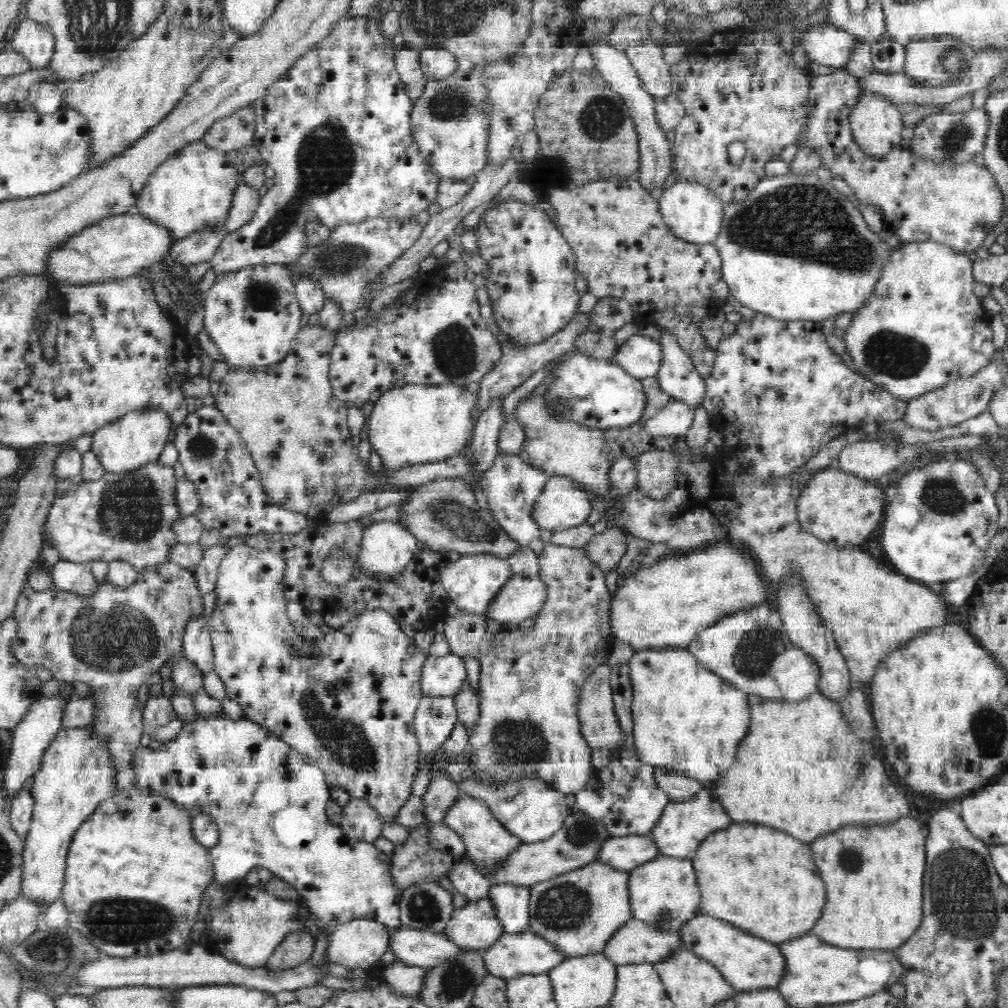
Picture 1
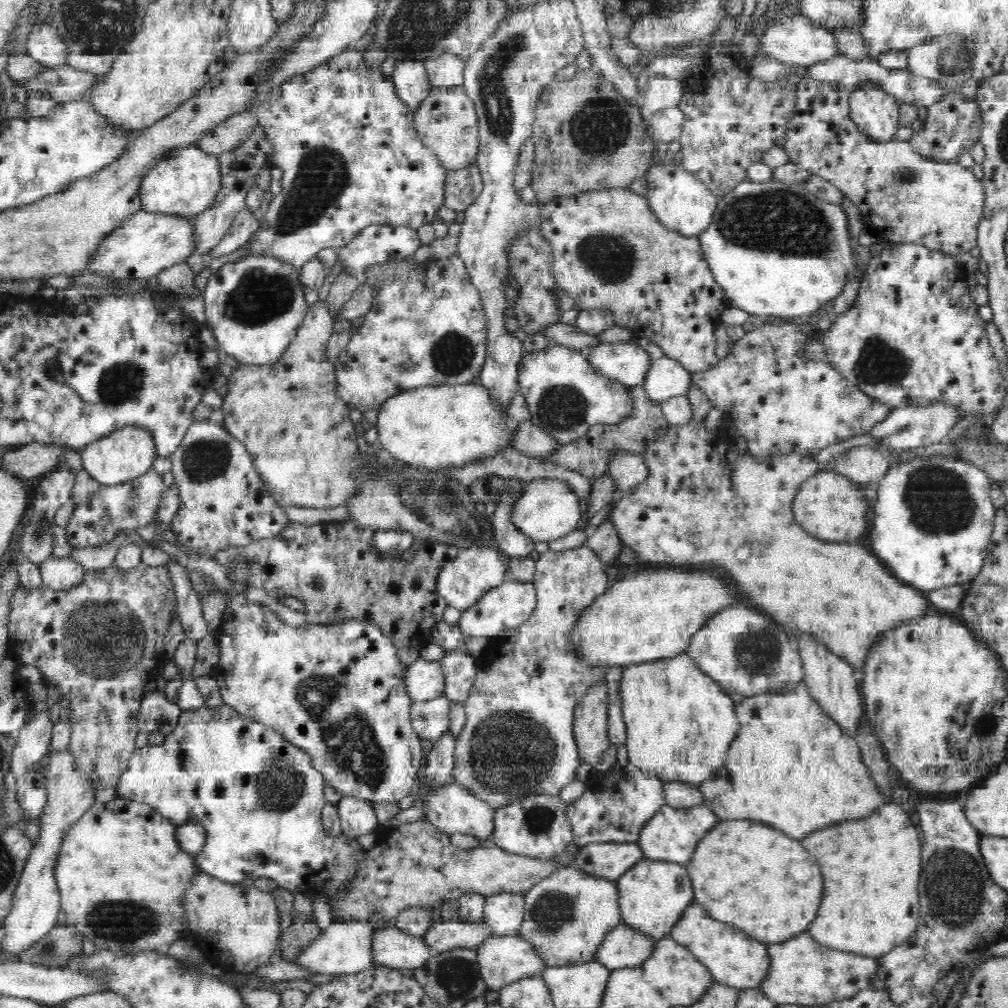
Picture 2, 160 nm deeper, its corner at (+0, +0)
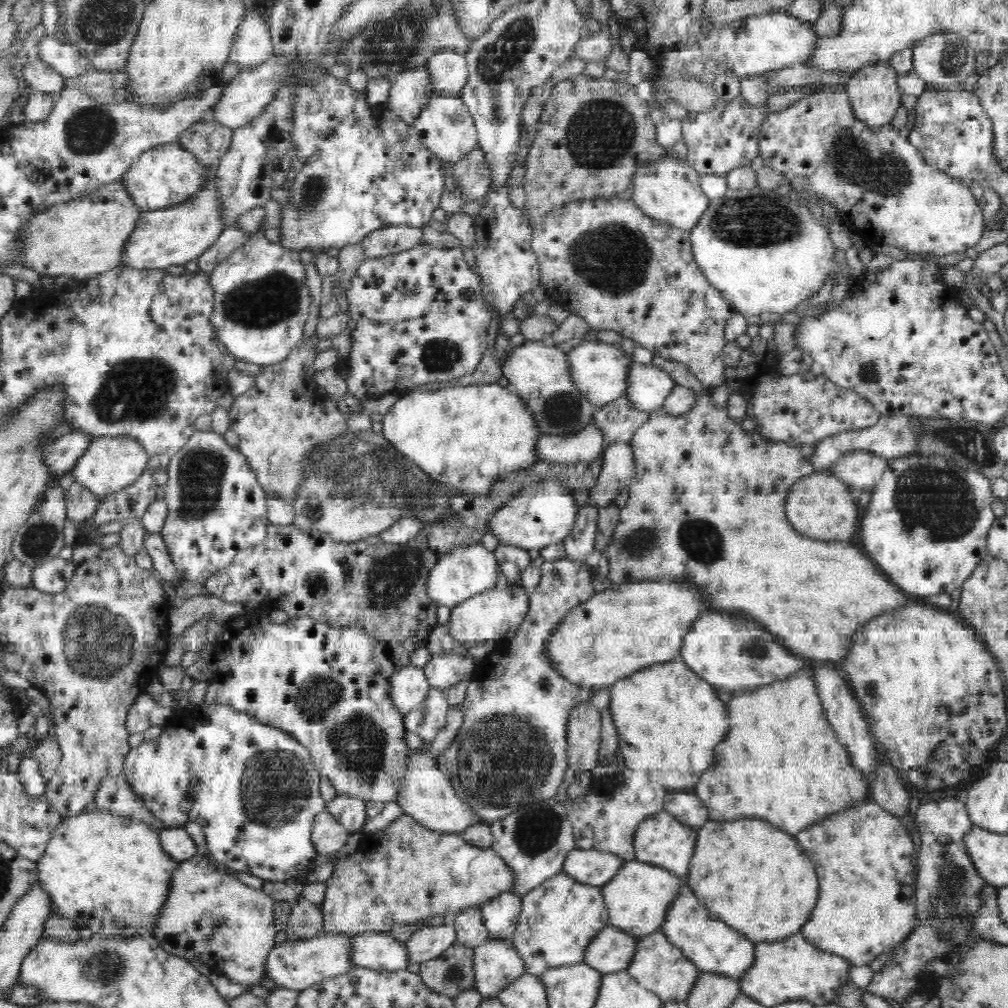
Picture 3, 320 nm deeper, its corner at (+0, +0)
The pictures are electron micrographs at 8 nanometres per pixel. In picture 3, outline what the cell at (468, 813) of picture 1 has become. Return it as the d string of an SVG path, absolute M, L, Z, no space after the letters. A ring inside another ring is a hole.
M431 750L415 753L407 758L406 777L403 778L403 786L396 802L403 808L404 814L439 833L459 833L470 825L483 824L482 818L456 794L449 776L436 766Z

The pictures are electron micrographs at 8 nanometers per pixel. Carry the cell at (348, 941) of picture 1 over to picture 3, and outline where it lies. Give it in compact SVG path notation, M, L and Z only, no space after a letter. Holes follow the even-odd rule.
M328 932L304 941L276 944L267 956L265 978L272 980L280 988L301 991L323 980L344 974L355 966L354 958L351 958L354 953L352 941L354 934Z

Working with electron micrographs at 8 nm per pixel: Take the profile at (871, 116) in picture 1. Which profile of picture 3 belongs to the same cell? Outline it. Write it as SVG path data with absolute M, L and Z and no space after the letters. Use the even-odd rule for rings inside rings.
M880 61L879 64L866 65L862 69L853 72L853 75L843 84L843 89L849 96L852 112L856 119L864 122L866 126L873 129L880 129L892 122L896 110L901 106L900 98L902 91L898 87L896 72L889 61Z

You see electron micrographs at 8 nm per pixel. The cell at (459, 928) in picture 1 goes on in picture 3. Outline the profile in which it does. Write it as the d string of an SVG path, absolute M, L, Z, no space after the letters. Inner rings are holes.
M428 922L427 926L420 925L407 942L408 962L419 964L440 956L445 950L451 948L457 942L457 934L454 924L446 922L444 925L436 925Z

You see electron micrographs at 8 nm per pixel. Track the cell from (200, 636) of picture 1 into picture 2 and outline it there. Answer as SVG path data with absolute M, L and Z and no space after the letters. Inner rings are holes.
M172 558L165 565L167 570L171 571L171 579L175 583L176 601L178 601L176 611L186 638L192 638L198 642L211 632L204 619L202 602L192 589L190 572Z

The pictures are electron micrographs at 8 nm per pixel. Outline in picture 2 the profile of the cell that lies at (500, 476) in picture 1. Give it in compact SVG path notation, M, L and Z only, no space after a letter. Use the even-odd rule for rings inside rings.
M502 492L497 496L497 506L491 520L495 530L495 540L499 551L508 558L526 558L534 550L534 541L522 534L511 521L511 512L517 497Z

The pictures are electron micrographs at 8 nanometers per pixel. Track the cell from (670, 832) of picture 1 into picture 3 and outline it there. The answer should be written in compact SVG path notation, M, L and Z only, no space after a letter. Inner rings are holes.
M664 810L646 817L635 830L633 840L635 859L670 870L674 875L685 878L696 846L696 832L682 822L678 822L672 814Z

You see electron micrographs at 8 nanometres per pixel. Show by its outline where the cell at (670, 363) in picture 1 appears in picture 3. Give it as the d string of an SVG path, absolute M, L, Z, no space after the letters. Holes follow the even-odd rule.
M632 362L626 397L634 410L650 412L664 405L675 386L674 379L666 370L652 363Z

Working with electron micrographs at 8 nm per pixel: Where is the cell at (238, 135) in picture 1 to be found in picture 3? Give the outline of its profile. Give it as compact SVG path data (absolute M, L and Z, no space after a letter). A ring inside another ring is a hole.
M216 121L194 124L180 136L178 144L204 165L216 167L231 146L233 132Z

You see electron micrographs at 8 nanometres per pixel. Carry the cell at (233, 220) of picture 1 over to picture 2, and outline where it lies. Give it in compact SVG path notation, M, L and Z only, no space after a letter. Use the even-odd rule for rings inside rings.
M240 210L232 222L226 236L219 242L216 248L210 250L207 259L220 258L221 256L229 255L238 250L240 246L247 244L248 239L252 238L252 234L256 234L258 226L258 215L248 210Z

